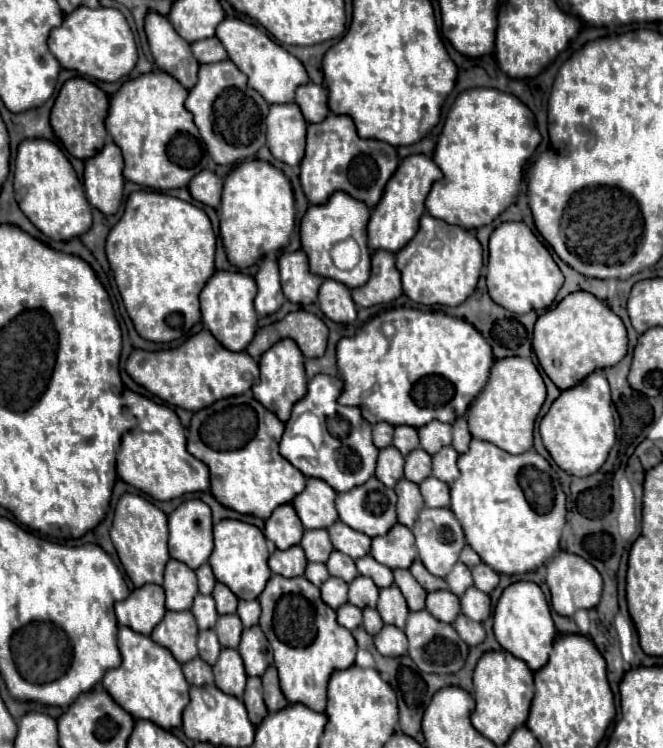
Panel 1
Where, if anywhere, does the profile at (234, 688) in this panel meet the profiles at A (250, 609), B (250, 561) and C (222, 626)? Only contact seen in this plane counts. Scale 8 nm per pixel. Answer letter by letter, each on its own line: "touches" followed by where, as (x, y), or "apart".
A: apart
B: apart
C: touches (229, 647)

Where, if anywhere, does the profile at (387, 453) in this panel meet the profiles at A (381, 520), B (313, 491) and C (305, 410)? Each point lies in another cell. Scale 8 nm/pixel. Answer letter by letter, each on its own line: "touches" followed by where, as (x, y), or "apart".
A: touches (382, 482)
B: apart
C: touches (375, 461)

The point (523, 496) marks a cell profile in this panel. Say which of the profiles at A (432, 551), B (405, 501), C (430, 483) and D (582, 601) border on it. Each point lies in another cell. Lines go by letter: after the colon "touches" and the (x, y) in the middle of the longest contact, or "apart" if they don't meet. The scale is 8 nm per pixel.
A: touches (460, 523)
B: apart
C: touches (449, 495)
D: touches (552, 556)

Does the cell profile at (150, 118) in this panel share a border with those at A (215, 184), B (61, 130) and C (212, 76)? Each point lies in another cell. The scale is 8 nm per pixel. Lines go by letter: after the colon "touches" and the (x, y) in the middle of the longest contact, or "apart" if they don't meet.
A: touches (197, 173)
B: touches (106, 117)
C: touches (197, 127)

